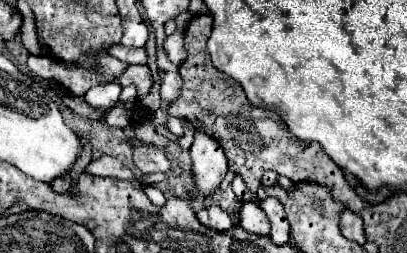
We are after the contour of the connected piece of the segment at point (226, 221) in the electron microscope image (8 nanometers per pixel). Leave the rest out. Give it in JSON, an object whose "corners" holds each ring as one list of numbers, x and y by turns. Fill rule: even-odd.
{"corners":[[212,204,204,210,200,210,196,216,202,224,206,224,208,228,214,228,214,230,228,230,232,226,230,214,226,210,222,210,218,204]]}

